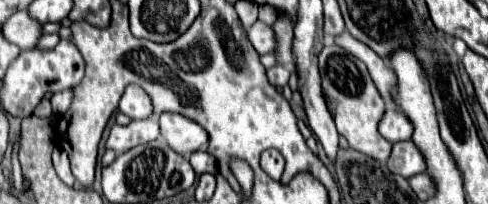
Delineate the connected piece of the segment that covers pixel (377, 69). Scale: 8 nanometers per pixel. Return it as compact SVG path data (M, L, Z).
M343 33L341 37L337 37L335 43L345 47L345 51L349 51L351 55L355 55L357 59L361 59L367 65L367 69L371 73L371 79L375 81L375 87L379 89L381 97L387 103L393 103L393 97L395 97L393 93L395 93L395 85L397 85L395 71L373 49L369 49L365 43L357 41L349 33Z

